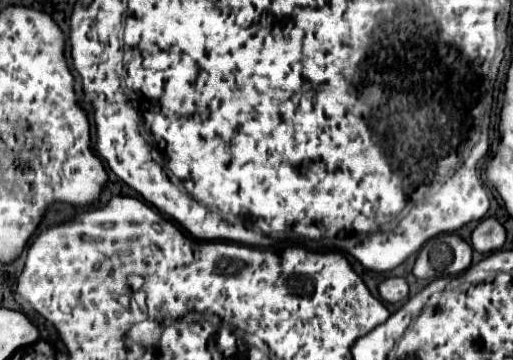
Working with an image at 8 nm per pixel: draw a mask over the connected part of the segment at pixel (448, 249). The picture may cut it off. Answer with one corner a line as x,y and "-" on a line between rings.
445,233
429,239
419,251
413,275
419,279
453,277
471,265
471,245
455,233

